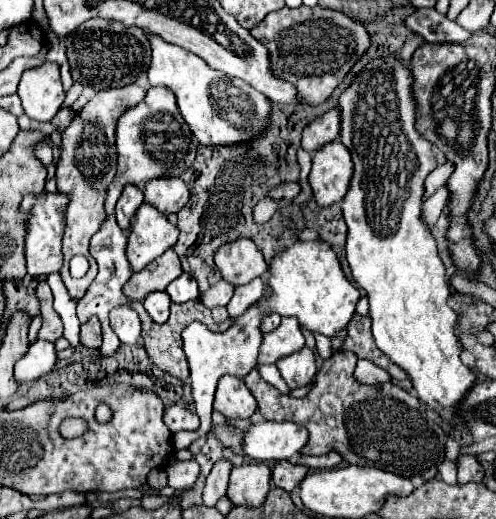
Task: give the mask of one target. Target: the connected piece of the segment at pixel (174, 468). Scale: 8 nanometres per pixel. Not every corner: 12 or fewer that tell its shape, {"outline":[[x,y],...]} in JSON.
{"outline":[[177,460],[167,468],[167,484],[185,490],[195,484],[199,464]]}

